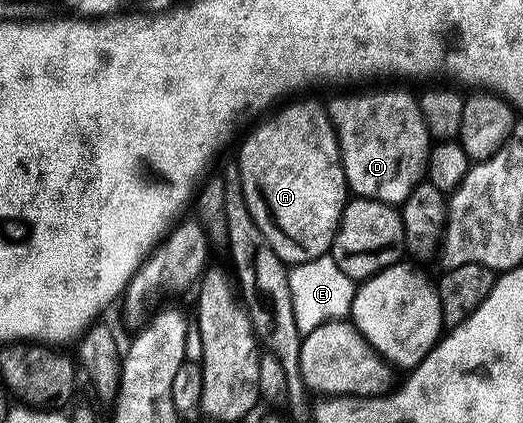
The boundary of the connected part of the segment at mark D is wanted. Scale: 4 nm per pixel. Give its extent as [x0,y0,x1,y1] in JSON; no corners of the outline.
[328,92,432,206]

